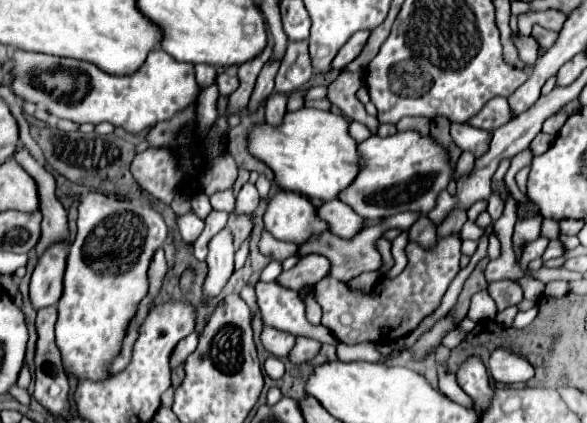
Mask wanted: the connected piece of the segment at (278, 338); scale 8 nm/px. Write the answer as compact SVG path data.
M264 326L262 332L262 344L268 352L272 352L276 358L288 358L294 344L296 344L296 336L288 334L288 332L280 332L276 328L268 328Z

